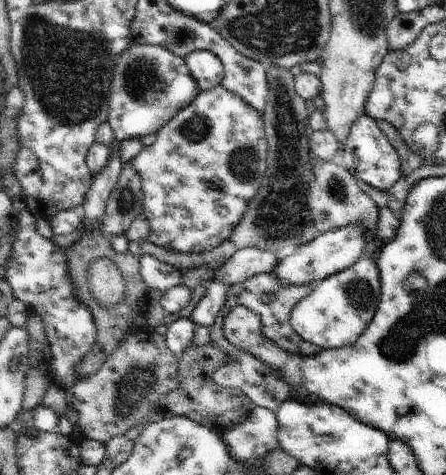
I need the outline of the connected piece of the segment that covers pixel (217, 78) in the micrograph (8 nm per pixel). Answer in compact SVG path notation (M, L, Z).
M195 50L183 58L201 91L223 82L223 62L210 50Z

